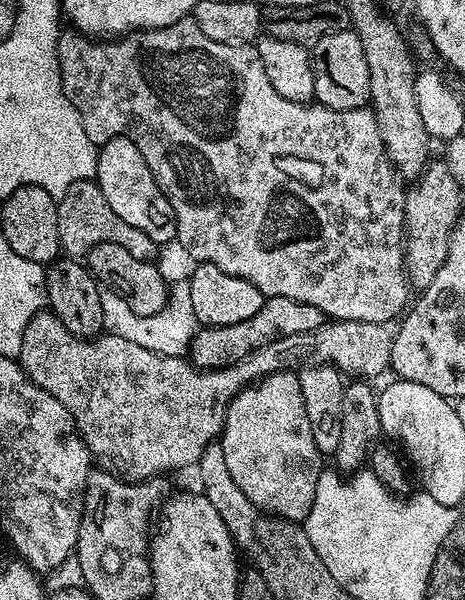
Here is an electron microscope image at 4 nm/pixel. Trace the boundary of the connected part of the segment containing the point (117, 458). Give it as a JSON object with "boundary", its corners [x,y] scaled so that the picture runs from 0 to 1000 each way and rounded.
{"boundary":[[[92,517],[80,520],[69,530],[69,537],[60,537],[60,543],[52,550],[52,563],[47,565],[47,590],[43,605],[47,615],[54,617],[56,627],[77,643],[86,643],[95,652],[108,653],[112,663],[120,663],[138,677],[138,683],[146,683],[146,690],[159,698],[159,707],[174,723],[176,733],[194,748],[194,758],[204,768],[222,767],[226,778],[234,785],[252,790],[260,798],[282,803],[299,800],[325,800],[331,793],[348,793],[357,787],[374,787],[381,780],[400,780],[424,775],[426,765],[439,757],[439,750],[456,738],[462,738],[477,725],[477,712],[486,702],[490,690],[490,677],[499,670],[499,663],[508,663],[508,657],[518,653],[523,647],[540,642],[551,633],[561,633],[568,627],[581,627],[587,620],[604,620],[609,617],[632,617],[643,610],[669,607],[716,607],[729,620],[753,630],[798,630],[796,627],[813,627],[822,618],[839,613],[839,568],[843,553],[837,545],[819,540],[776,540],[774,537],[757,537],[755,533],[723,533],[716,537],[695,538],[692,545],[682,547],[675,553],[662,557],[637,557],[628,563],[611,563],[585,570],[574,580],[551,583],[533,597],[525,597],[512,607],[497,607],[490,613],[454,613],[437,617],[419,613],[406,598],[391,593],[346,593],[327,583],[310,583],[310,577],[292,577],[292,570],[275,570],[271,563],[256,560],[239,560],[234,557],[213,557],[200,563],[178,563],[159,560],[123,533],[114,520]]]}

